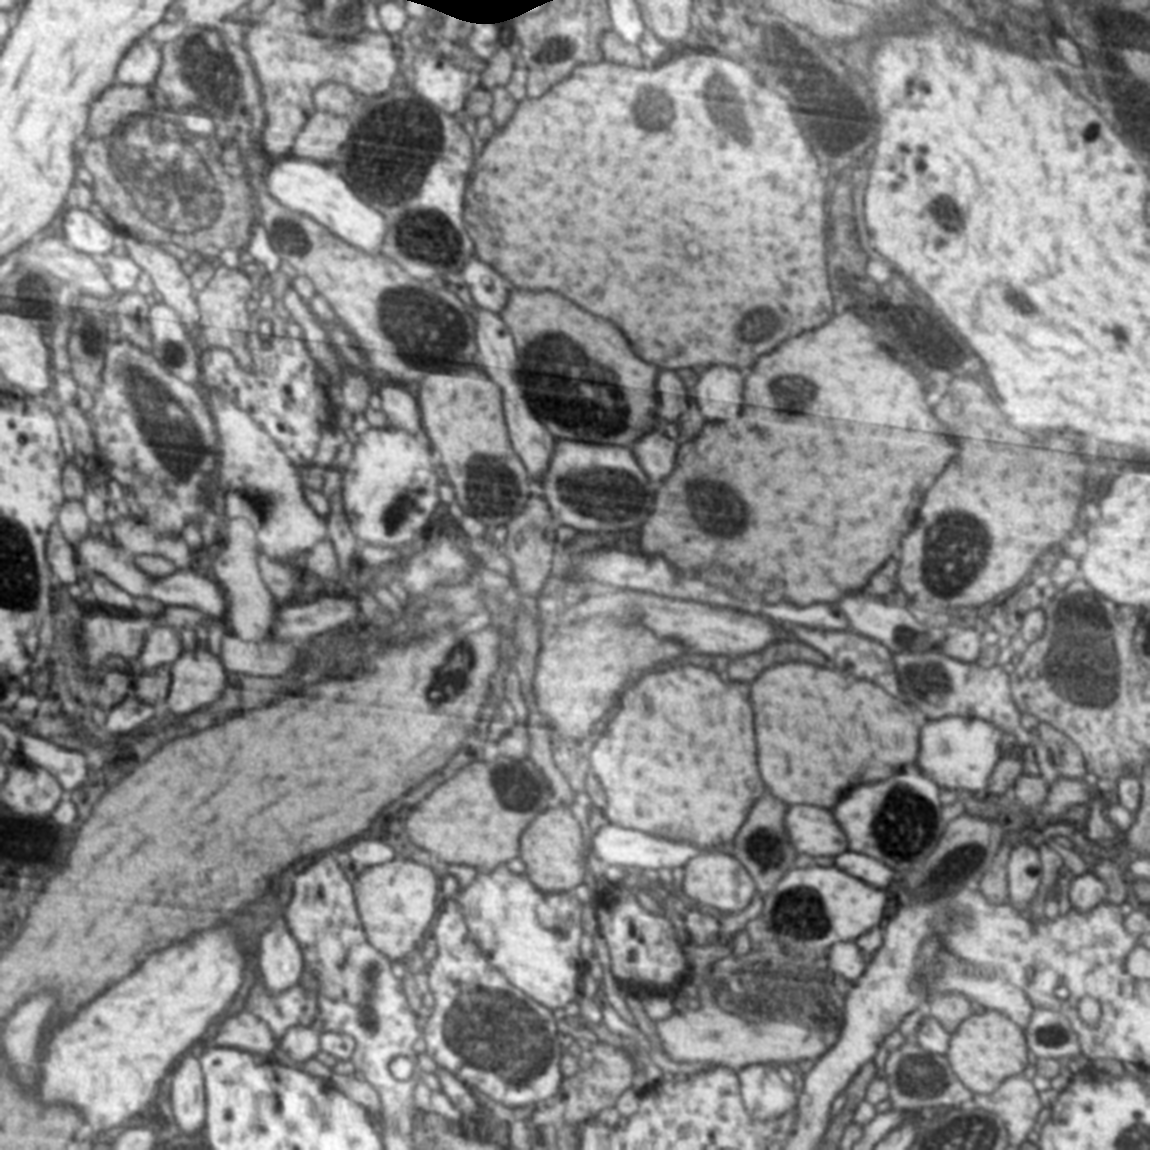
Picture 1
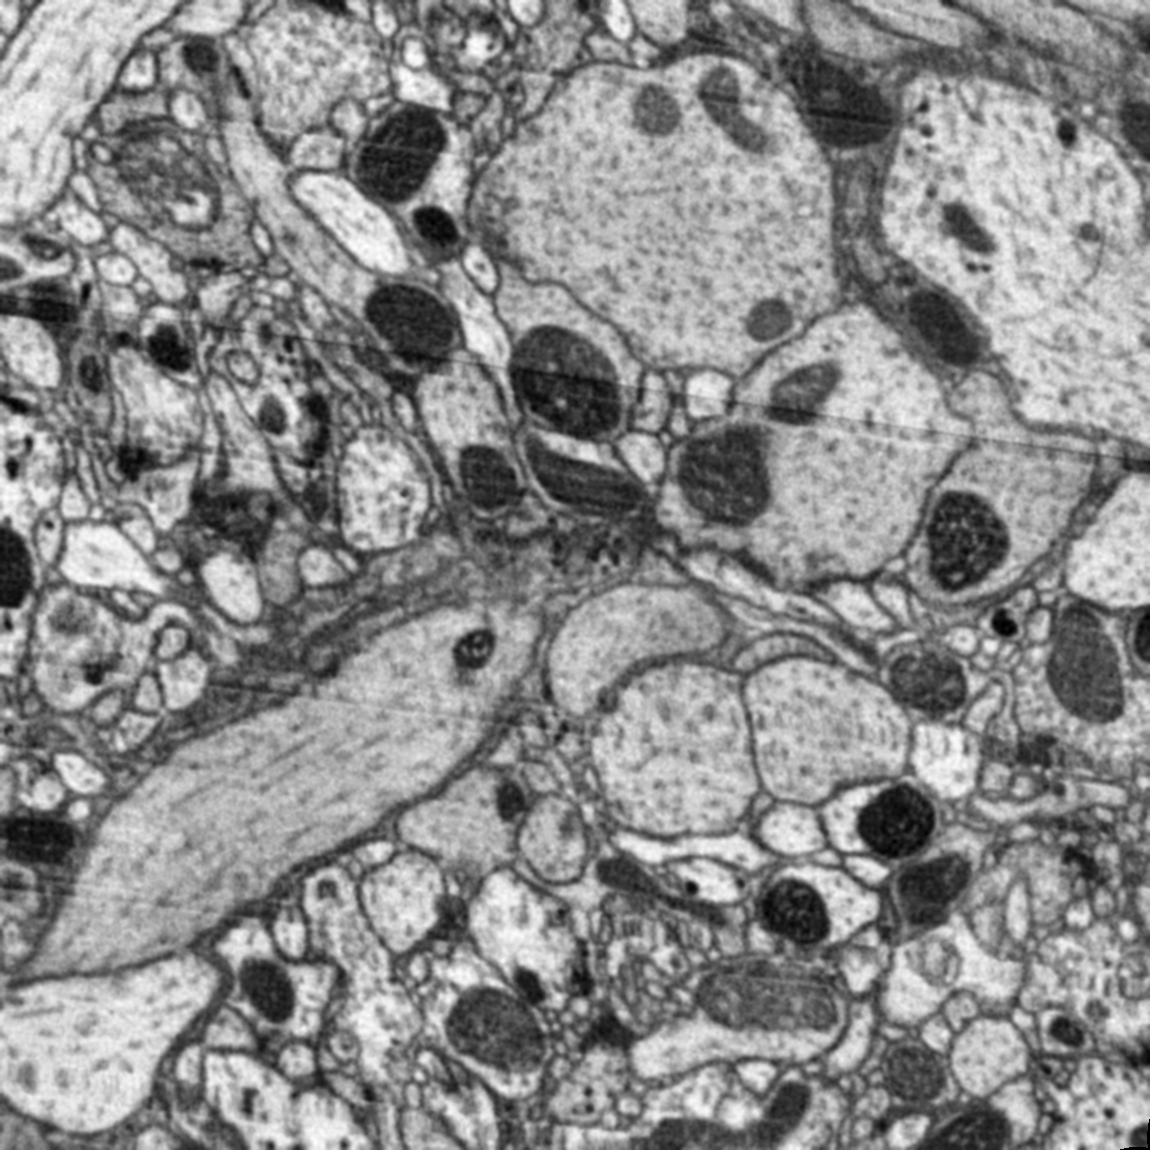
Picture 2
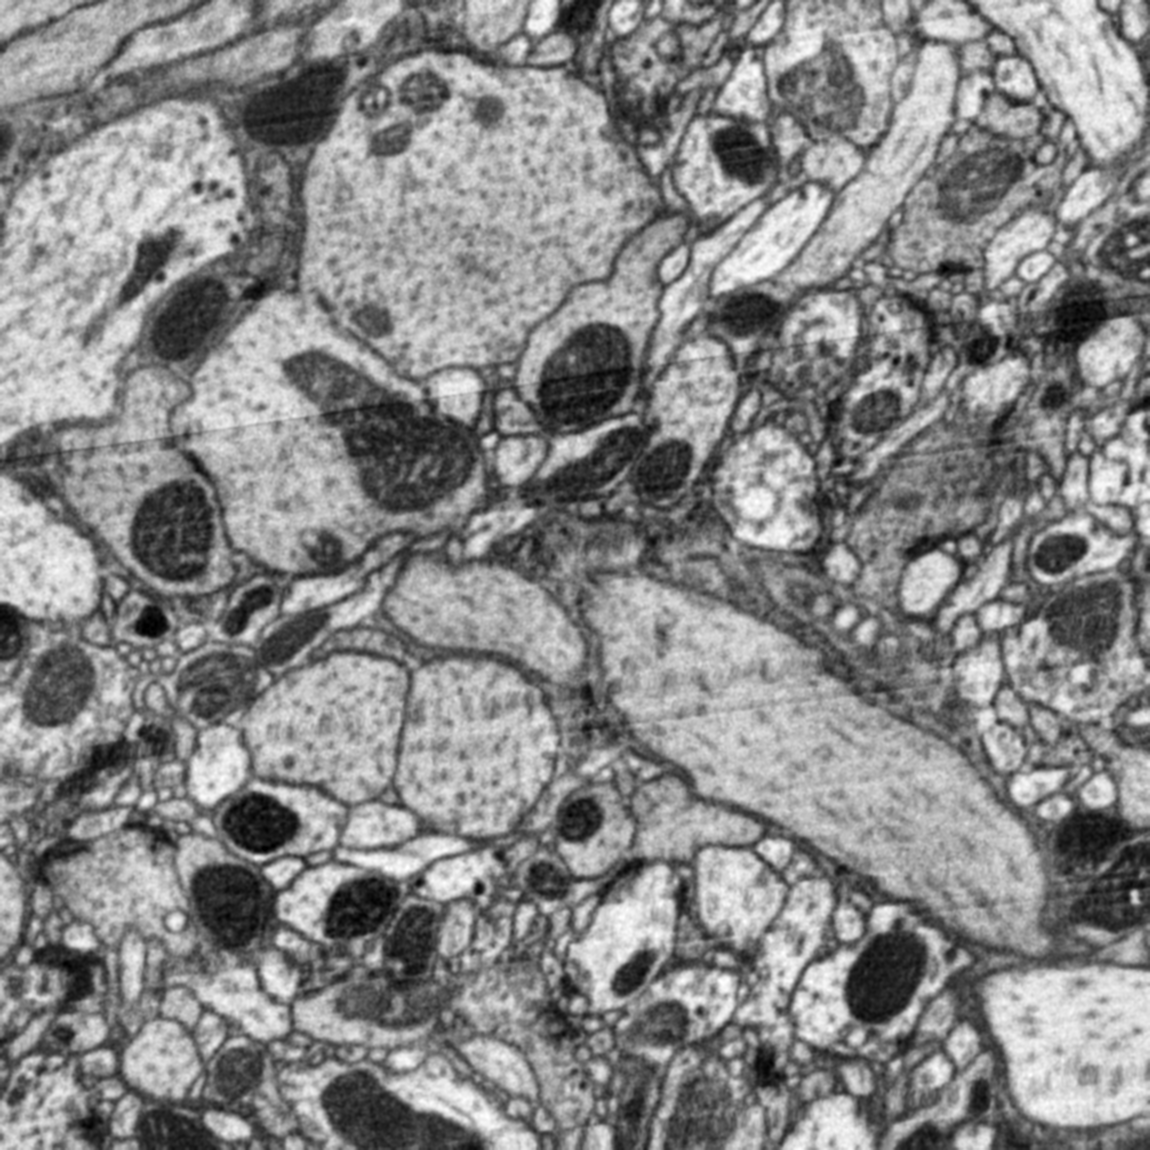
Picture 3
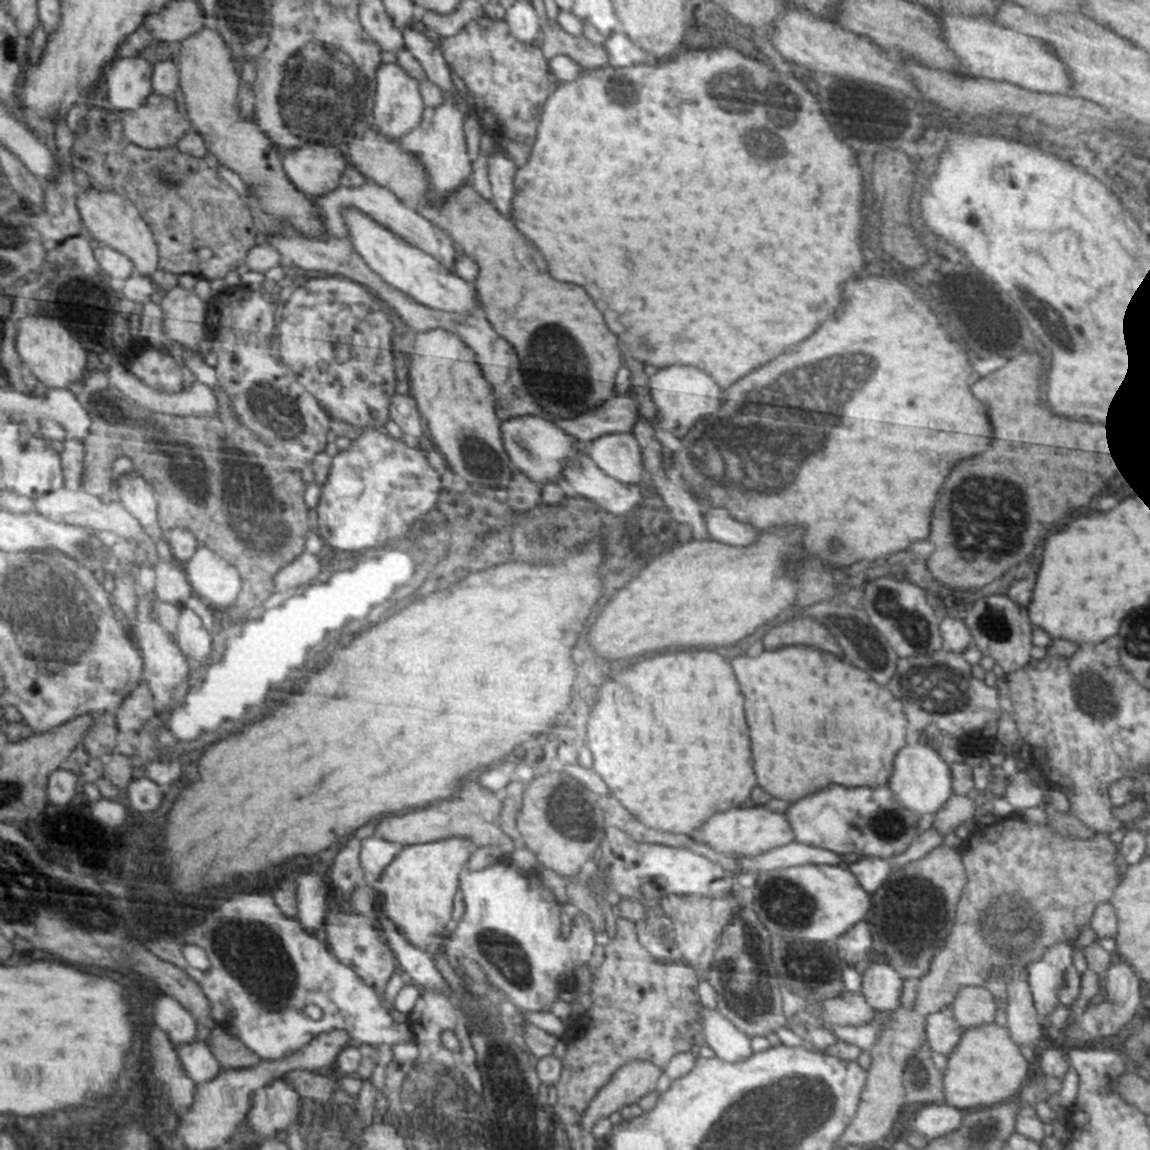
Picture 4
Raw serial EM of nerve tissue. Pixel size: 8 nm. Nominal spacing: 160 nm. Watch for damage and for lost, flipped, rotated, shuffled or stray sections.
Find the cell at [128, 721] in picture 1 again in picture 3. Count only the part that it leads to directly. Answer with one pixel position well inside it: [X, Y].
[1006, 753]

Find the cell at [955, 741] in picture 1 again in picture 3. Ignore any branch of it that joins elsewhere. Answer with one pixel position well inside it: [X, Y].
[220, 766]

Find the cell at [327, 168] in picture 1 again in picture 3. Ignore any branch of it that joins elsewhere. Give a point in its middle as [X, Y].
[780, 232]

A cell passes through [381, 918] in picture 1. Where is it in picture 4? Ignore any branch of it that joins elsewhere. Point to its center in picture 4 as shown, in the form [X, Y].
[417, 891]

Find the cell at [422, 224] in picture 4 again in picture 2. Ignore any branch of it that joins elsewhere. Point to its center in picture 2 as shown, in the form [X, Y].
[483, 333]

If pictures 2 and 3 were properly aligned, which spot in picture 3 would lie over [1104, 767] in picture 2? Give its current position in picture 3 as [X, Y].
[45, 767]

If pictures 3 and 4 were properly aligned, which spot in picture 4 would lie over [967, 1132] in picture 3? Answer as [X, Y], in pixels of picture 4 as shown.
[182, 1132]

